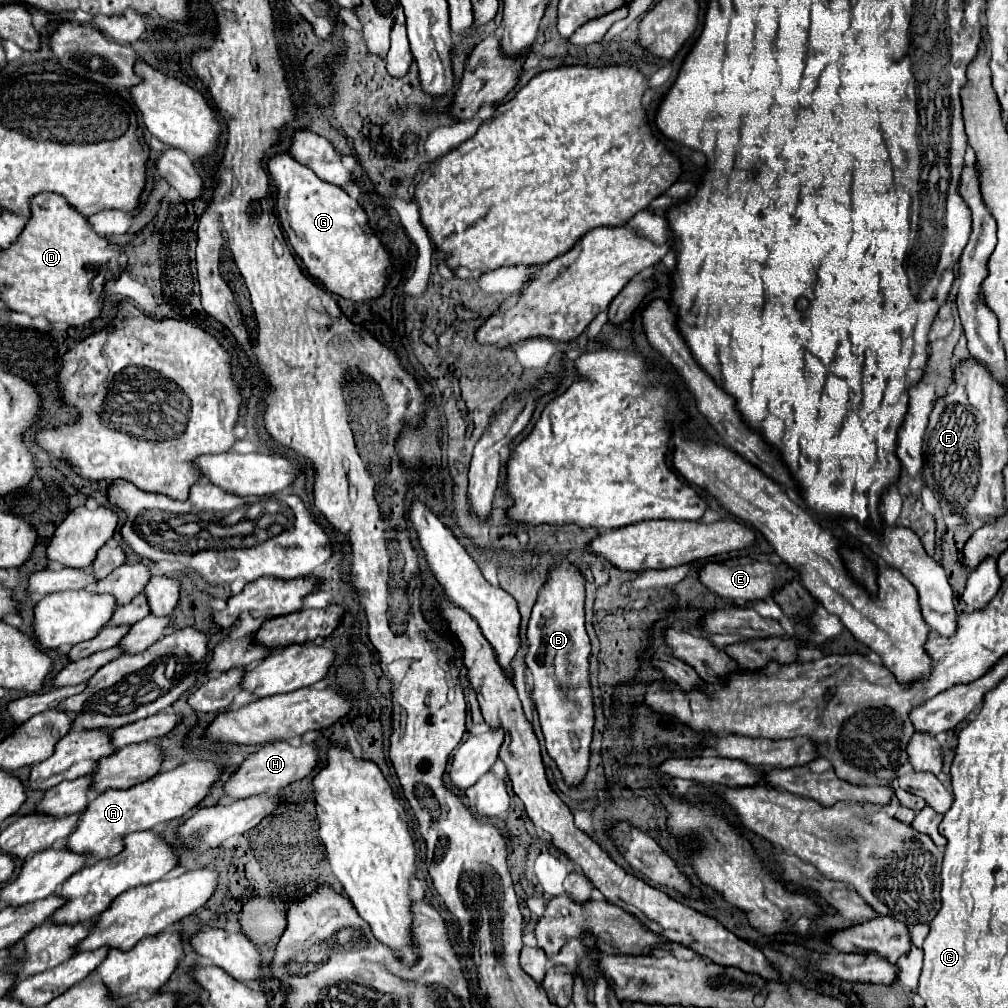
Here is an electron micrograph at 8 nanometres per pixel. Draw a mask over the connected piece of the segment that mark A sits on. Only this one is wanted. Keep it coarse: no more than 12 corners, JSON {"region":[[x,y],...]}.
{"region":[[194,760],[80,814],[66,848],[94,862],[122,836],[184,816],[220,766]]}

